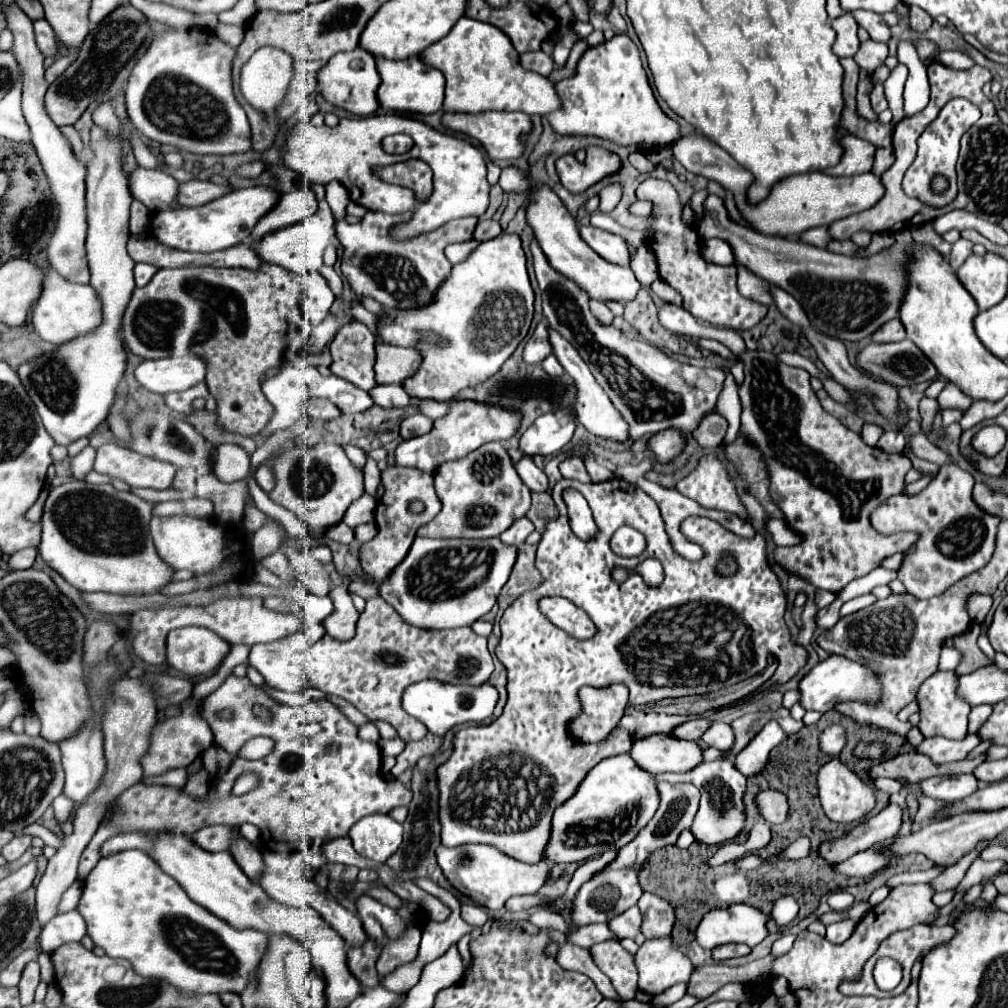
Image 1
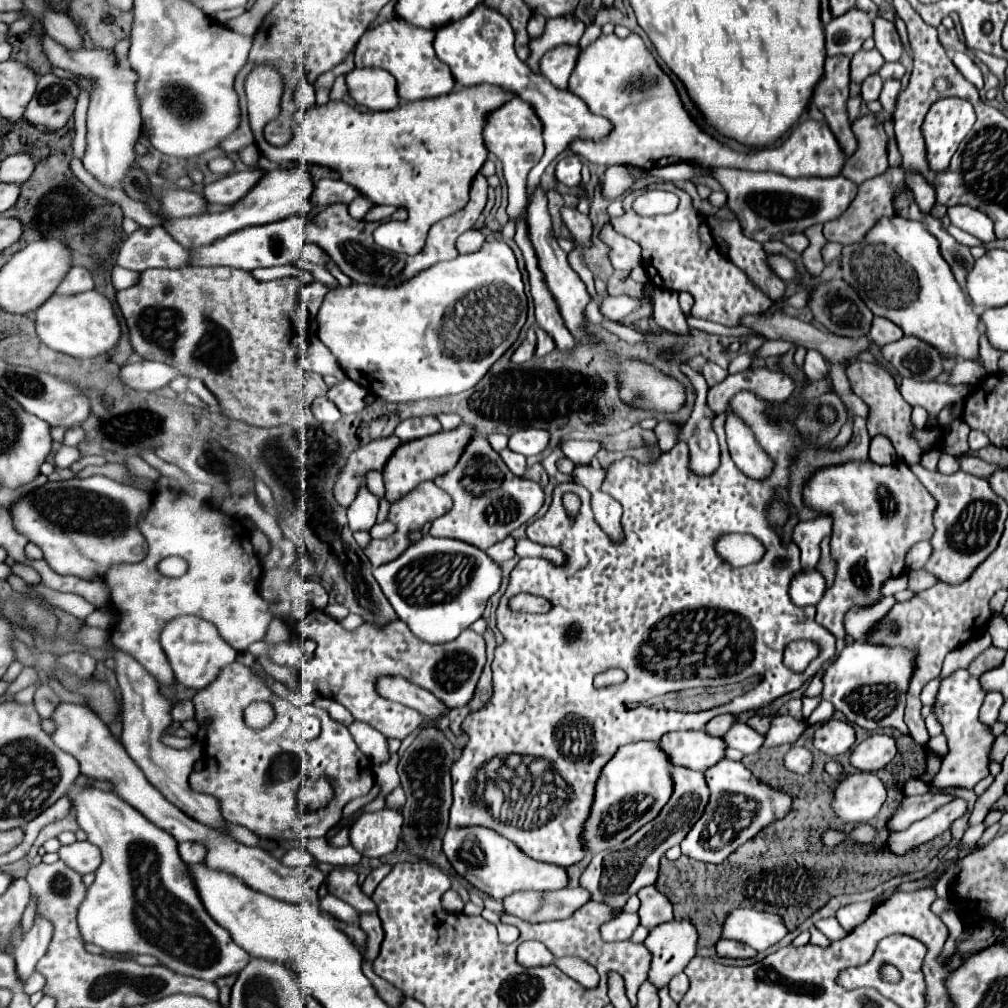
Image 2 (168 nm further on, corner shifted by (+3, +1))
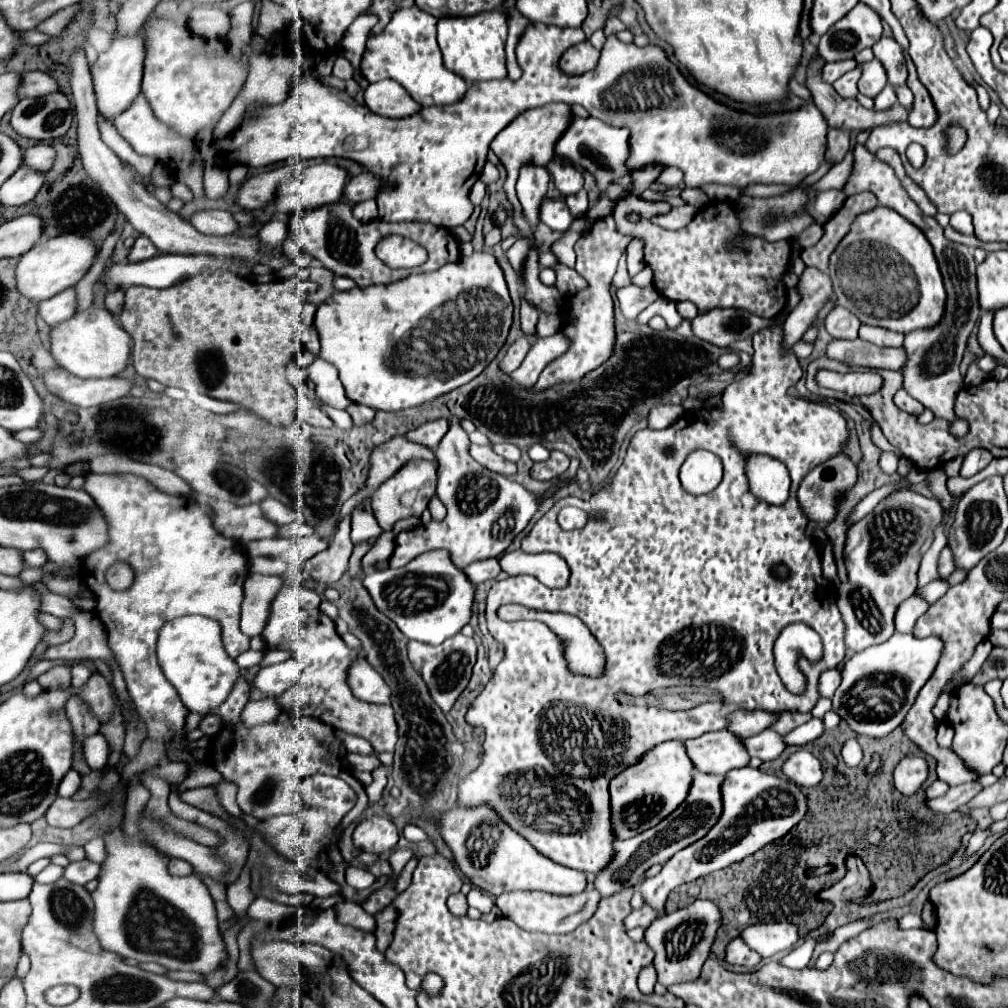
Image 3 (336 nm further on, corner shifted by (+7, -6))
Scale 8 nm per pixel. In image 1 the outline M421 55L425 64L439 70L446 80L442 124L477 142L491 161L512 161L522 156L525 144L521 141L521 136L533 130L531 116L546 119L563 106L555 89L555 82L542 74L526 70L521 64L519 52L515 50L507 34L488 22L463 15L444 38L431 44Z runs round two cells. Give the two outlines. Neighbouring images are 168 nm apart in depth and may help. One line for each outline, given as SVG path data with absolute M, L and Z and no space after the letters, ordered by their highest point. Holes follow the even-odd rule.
M463 15L444 38L431 44L421 55L425 64L444 74L446 88L442 110L445 112L518 111L546 119L563 106L555 82L526 70L507 34L488 22Z
M489 110L478 113L449 111L442 116L442 124L454 132L460 132L477 142L491 161L512 161L524 153L525 144L521 141L523 134L533 130L533 122L528 114L518 111Z

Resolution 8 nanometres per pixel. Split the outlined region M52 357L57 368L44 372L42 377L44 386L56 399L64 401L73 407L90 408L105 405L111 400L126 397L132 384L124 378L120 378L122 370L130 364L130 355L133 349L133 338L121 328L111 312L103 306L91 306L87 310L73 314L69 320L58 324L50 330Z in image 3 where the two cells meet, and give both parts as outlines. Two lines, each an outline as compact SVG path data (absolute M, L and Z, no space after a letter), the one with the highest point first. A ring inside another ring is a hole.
M91 306L87 310L73 314L69 320L50 330L49 340L50 351L57 367L64 368L80 379L118 376L130 364L133 338L103 306Z
M62 367L44 372L44 386L56 399L73 407L90 408L126 397L132 384L120 376L80 379Z

